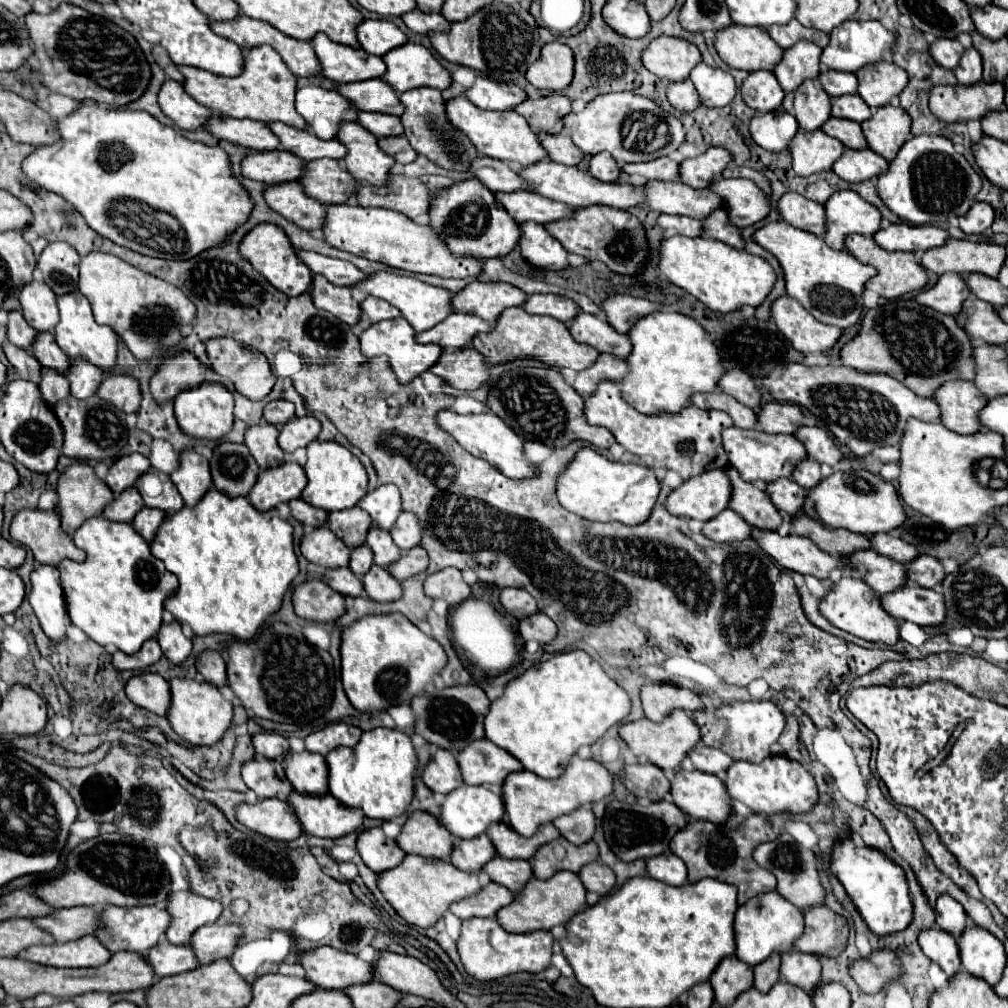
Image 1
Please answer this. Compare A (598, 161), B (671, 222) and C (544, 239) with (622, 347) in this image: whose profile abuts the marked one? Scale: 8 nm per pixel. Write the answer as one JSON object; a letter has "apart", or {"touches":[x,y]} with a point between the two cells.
{"A":"apart","B":"apart","C":"apart"}

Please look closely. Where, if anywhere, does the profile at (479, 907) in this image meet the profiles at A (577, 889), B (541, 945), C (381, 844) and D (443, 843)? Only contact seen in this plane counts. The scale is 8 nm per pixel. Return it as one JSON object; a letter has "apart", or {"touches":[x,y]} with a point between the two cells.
{"A":{"touches":[504,905]},"B":{"touches":[479,916]},"C":"apart","D":"apart"}

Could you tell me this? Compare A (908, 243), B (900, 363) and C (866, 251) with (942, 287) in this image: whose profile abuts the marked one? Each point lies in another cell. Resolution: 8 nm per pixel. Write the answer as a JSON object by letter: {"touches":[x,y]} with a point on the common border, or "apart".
{"A":"apart","B":{"touches":[934,309]},"C":{"touches":[921,290]}}

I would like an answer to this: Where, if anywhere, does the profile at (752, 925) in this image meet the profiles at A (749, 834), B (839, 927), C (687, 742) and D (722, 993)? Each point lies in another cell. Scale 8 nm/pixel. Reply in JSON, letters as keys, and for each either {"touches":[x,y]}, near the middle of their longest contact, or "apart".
{"A":{"touches":[757,895]},"B":{"touches":[801,932]},"C":"apart","D":{"touches":[743,960]}}

